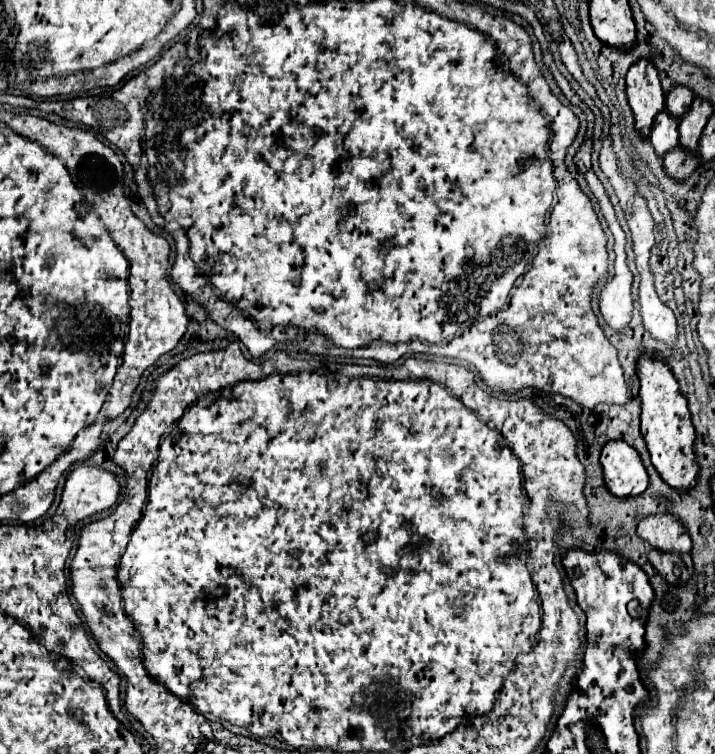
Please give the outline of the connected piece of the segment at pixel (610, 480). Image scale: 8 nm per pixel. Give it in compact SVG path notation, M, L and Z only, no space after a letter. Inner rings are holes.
M612 440L600 456L608 490L618 498L638 496L648 486L648 474L640 454L624 440Z

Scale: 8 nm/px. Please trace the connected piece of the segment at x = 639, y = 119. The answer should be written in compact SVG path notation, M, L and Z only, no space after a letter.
M640 58L630 66L626 74L626 92L636 116L636 128L648 136L656 114L664 110L664 90L650 60Z

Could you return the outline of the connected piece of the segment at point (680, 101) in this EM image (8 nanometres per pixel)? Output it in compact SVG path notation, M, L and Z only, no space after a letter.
M676 86L676 88L670 88L670 92L666 94L666 110L672 114L672 116L684 116L690 108L694 100L694 92L690 88L684 88L684 86Z

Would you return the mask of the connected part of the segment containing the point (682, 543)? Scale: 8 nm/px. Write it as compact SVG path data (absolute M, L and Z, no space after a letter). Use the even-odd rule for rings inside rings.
M652 514L638 522L638 536L646 540L652 548L660 548L664 552L686 554L692 548L692 540L688 530L676 516L672 514Z

